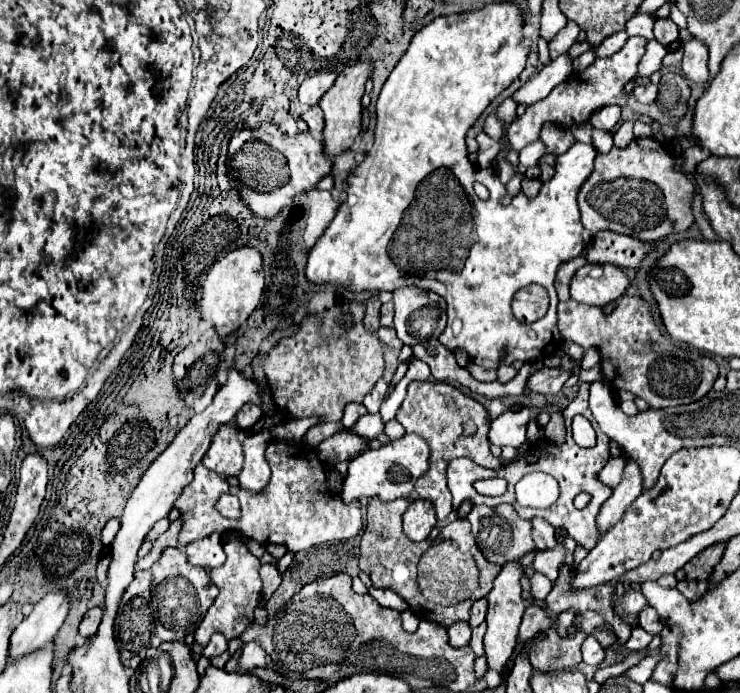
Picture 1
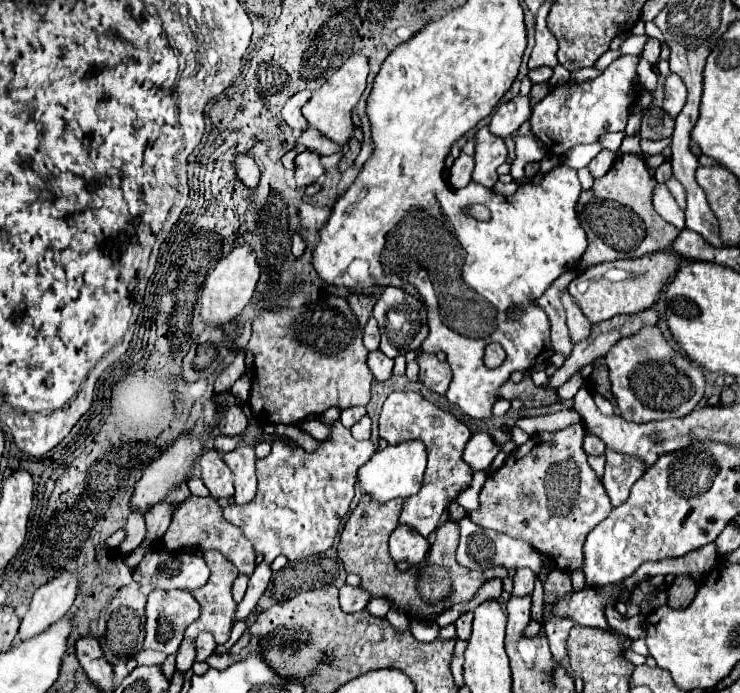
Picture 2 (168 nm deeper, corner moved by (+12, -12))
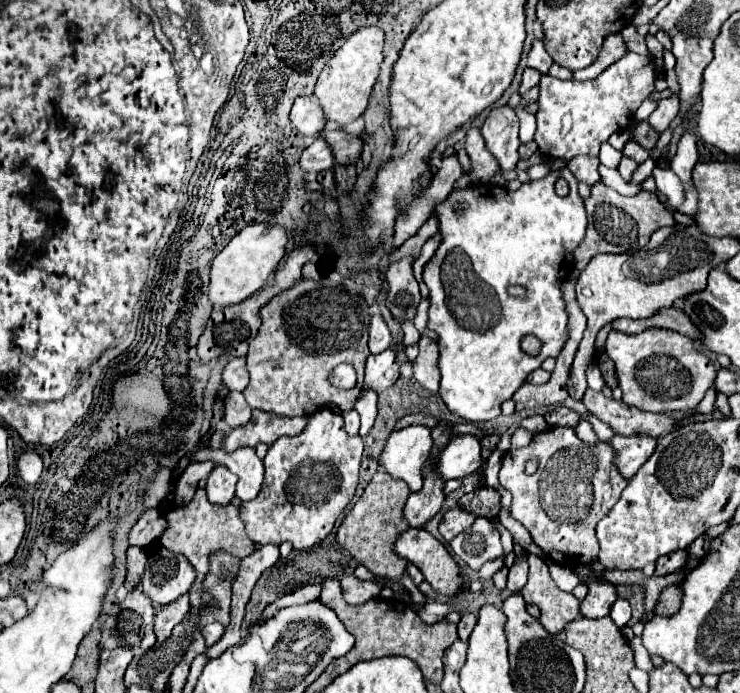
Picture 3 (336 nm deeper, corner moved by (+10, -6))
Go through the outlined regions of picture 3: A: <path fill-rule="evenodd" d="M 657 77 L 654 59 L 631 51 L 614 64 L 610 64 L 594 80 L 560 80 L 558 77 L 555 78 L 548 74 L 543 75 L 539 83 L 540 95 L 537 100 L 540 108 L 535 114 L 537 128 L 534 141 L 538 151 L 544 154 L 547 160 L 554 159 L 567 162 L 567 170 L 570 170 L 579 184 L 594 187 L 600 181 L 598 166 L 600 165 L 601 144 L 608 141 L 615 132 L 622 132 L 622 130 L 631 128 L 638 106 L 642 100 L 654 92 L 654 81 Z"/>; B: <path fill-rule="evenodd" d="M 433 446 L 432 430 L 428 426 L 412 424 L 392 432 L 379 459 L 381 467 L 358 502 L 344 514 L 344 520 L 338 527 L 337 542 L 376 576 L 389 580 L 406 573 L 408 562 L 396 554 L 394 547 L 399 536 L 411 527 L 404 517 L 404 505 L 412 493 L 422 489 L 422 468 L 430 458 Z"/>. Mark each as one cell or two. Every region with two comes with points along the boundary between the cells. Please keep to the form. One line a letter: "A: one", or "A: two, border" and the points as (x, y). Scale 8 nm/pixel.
A: two, border (598, 157), (579, 154), (567, 162)
B: two, border (381, 467), (393, 477), (401, 479), (411, 493)

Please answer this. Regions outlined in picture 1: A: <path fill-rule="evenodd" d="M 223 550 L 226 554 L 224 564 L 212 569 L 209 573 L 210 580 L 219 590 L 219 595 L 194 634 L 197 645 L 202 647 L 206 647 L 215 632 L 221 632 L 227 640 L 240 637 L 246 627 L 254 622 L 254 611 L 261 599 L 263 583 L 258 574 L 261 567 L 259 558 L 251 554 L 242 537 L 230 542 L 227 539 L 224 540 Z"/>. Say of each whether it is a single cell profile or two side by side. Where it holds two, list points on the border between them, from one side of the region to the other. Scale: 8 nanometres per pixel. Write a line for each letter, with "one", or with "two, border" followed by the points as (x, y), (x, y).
A: one

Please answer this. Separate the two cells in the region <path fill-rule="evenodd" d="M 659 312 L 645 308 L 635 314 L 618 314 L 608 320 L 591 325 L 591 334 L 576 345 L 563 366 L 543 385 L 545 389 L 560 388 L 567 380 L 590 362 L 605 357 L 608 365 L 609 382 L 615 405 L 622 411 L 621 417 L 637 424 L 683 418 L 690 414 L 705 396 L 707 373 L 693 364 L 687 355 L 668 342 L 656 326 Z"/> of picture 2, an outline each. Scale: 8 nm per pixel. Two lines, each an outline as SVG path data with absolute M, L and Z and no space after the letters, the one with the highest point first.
M645 308L635 314L618 314L608 320L598 322L597 324L591 325L591 334L588 335L587 339L576 345L573 345L573 350L563 366L557 368L554 375L550 376L550 379L546 384L543 385L545 389L557 389L560 388L567 380L570 380L576 373L580 373L580 370L584 368L590 362L594 362L597 358L605 357L608 353L609 348L614 346L615 342L619 342L625 336L631 336L637 334L644 326L654 326L658 322L659 312L655 308Z
M656 325L644 326L637 334L615 342L605 354L605 362L612 394L616 398L614 404L628 422L641 424L683 418L695 410L705 396L706 371L693 364L683 351L673 348Z

